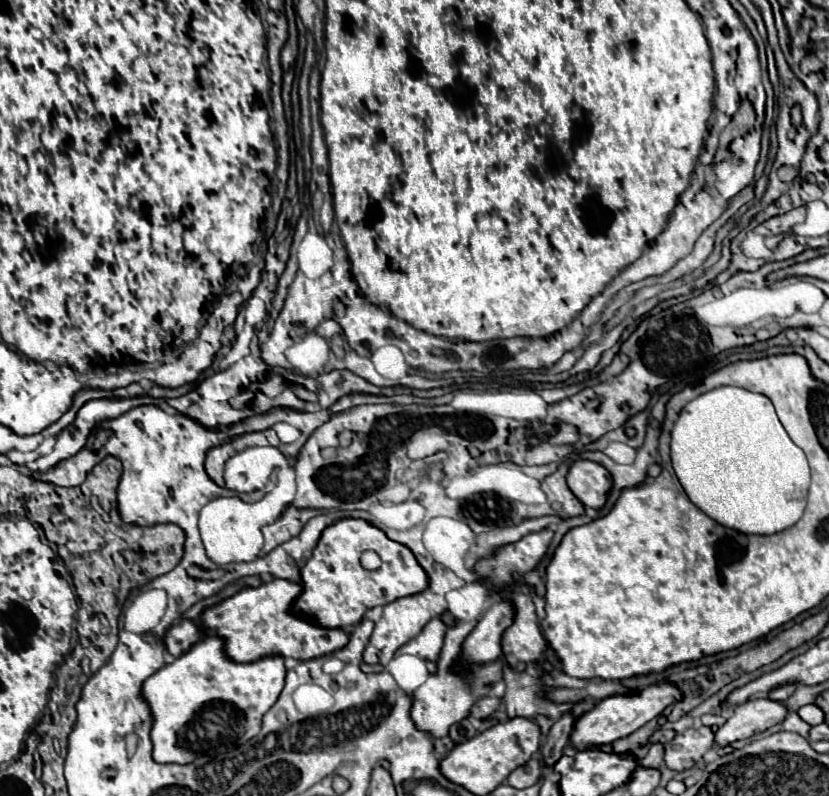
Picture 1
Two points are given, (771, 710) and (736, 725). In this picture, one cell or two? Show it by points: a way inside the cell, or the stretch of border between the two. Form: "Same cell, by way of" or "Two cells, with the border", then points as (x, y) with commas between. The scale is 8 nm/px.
Same cell, by way of (753, 716)

